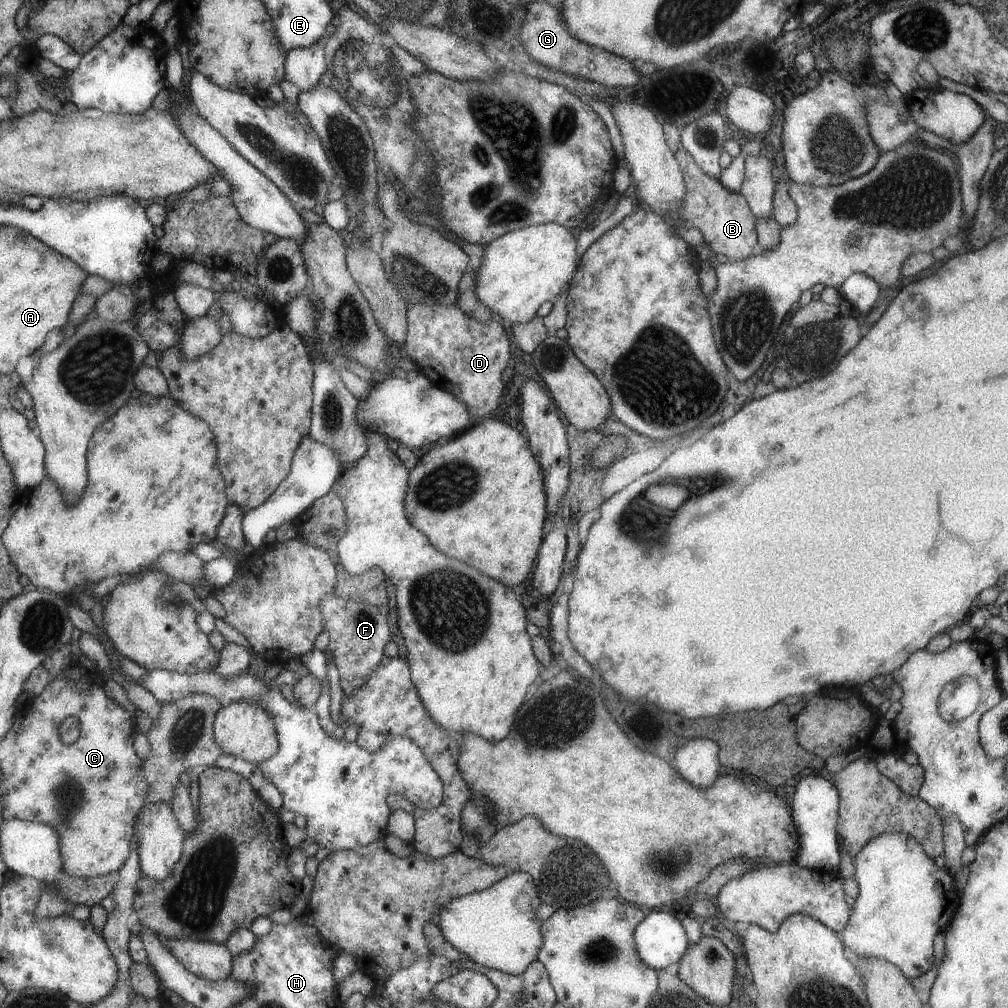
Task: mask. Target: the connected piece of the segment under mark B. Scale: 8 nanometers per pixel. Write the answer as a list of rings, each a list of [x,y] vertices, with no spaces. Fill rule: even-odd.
[[[678,148],[674,153],[678,158],[679,167],[683,171],[684,182],[687,185],[686,194],[679,208],[682,220],[686,225],[700,230],[706,240],[705,243],[715,254],[724,254],[732,261],[748,258],[753,254],[757,241],[755,228],[757,218],[744,195],[728,190],[718,178],[705,173],[684,148]]]

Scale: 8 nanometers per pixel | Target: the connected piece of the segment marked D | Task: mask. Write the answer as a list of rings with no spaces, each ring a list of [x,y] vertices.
[[[414,303],[407,311],[407,335],[401,347],[403,354],[407,354],[414,360],[420,373],[468,404],[472,416],[486,416],[500,404],[500,398],[504,392],[502,372],[506,366],[509,366],[510,344],[513,342],[510,342],[510,336],[506,334],[504,326],[496,322],[496,316],[488,322],[480,322],[464,314],[456,305]]]

